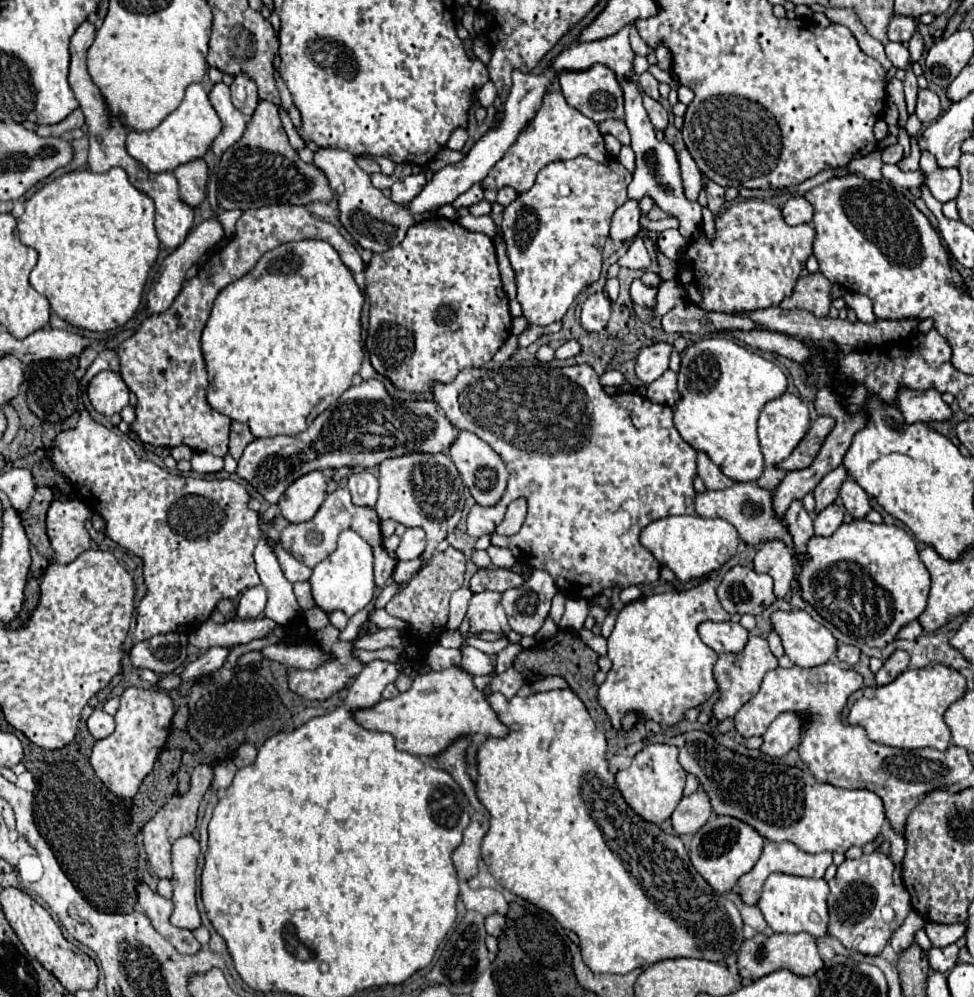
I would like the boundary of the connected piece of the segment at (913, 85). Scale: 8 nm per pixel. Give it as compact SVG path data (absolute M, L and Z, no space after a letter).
M908 66L906 70L906 78L904 78L904 94L906 94L906 104L908 104L908 112L912 114L916 108L916 94L918 94L918 80L912 72L912 66Z

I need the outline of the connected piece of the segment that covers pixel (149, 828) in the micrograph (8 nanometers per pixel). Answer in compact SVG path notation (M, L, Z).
M196 766L192 772L192 780L190 780L190 790L186 794L174 794L172 798L168 798L168 802L156 812L156 816L144 824L142 828L142 836L144 836L144 850L148 854L148 862L150 868L156 872L156 876L160 878L172 878L172 862L170 862L170 846L176 838L192 834L192 830L196 828L196 816L198 816L198 806L200 800L204 798L206 790L210 788L214 778L214 770L212 766Z

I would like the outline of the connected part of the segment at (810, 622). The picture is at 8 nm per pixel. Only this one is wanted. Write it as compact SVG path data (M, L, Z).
M804 610L774 612L772 628L778 632L784 652L800 668L820 666L836 656L838 642L832 632Z

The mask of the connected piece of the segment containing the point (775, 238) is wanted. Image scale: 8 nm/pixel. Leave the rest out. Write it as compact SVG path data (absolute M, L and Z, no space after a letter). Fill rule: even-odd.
M742 200L722 210L716 216L716 234L708 238L704 232L686 248L686 258L682 258L680 266L680 282L684 286L688 302L698 306L704 312L724 312L724 314L742 314L764 310L770 306L778 306L788 294L792 294L794 284L804 270L808 256L812 254L814 228L810 224L788 226L780 214L780 210L772 204L758 204L762 200Z

